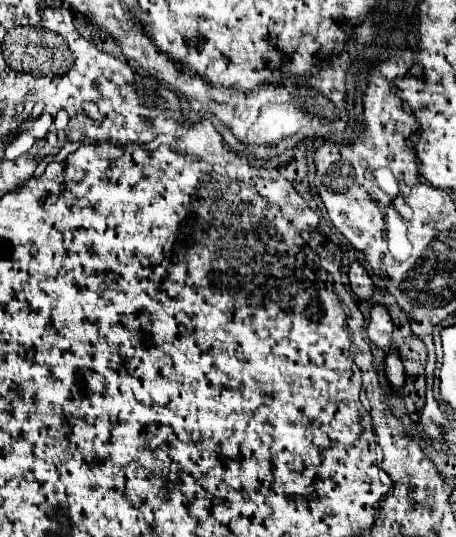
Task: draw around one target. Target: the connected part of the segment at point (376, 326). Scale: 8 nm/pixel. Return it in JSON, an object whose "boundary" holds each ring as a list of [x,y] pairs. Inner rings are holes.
{"boundary":[[[374,306],[370,312],[370,324],[368,324],[368,336],[378,348],[388,348],[390,336],[392,336],[392,320],[384,306]]]}

